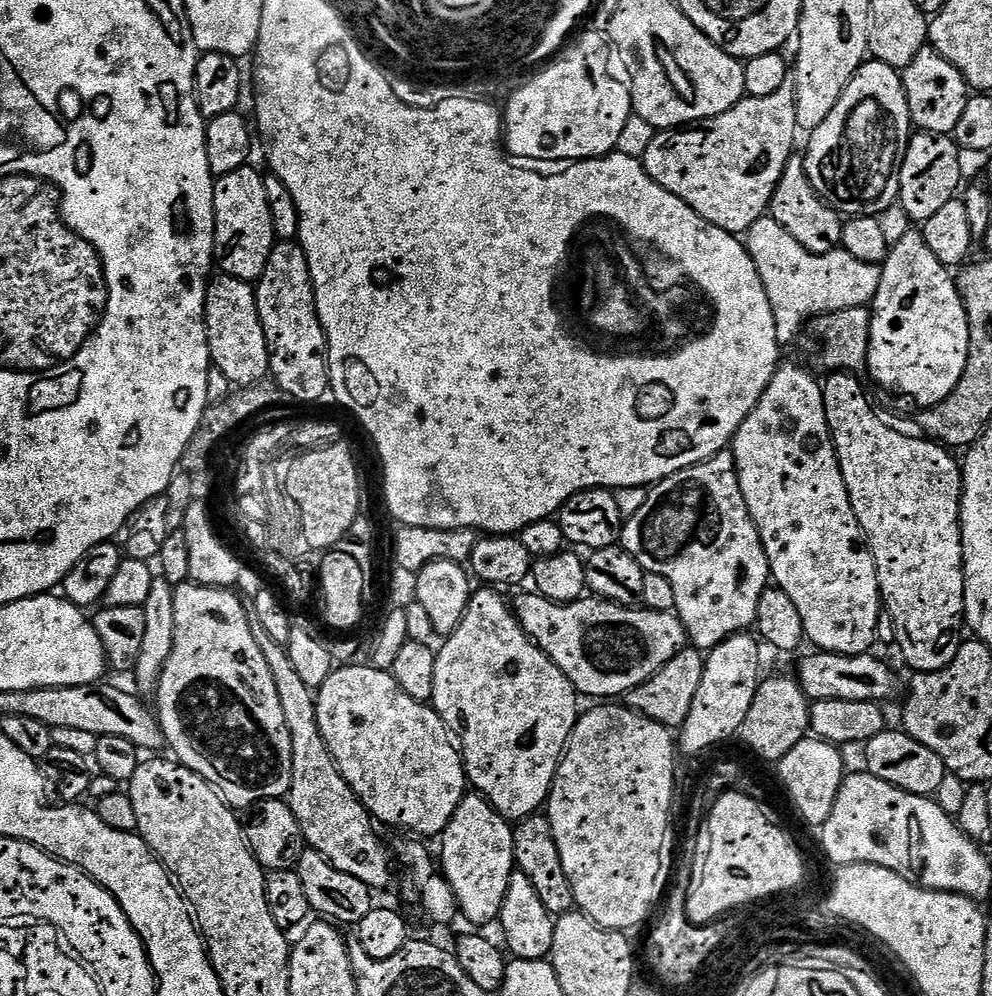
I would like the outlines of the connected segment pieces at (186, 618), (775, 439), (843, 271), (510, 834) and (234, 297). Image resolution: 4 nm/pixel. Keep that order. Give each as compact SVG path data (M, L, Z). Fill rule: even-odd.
M185 582L175 585L174 594L174 650L170 650L170 658L160 675L160 681L156 683L154 695L156 695L155 711L158 713L160 728L164 731L167 747L173 748L175 759L186 765L191 772L198 773L203 780L208 781L233 809L251 809L253 804L260 800L278 800L287 797L292 788L292 775L294 774L294 754L292 753L292 738L290 726L283 713L282 698L278 694L278 686L274 680L274 674L268 665L268 659L264 653L261 641L256 641L252 633L252 624L248 621L248 612L244 604L235 596L235 591L228 588L217 588L210 584L197 584Z
M781 363L777 367L774 378L770 378L770 386L758 398L758 406L750 410L746 422L736 431L732 437L730 451L736 457L736 473L740 479L740 489L746 498L746 504L760 531L760 541L764 543L764 553L768 555L768 567L771 579L775 587L786 590L798 606L798 614L802 614L802 626L804 635L809 641L813 640L817 649L825 652L837 652L838 654L850 654L851 656L862 656L873 651L872 643L878 640L878 622L882 611L882 597L880 595L880 583L878 582L878 570L874 562L874 554L868 548L868 538L865 536L858 518L854 514L854 506L850 502L850 494L846 490L844 475L840 469L840 463L836 457L836 443L832 440L832 431L826 418L826 406L824 405L824 390L821 381L815 380L800 364Z
M771 218L759 220L746 234L746 247L748 253L752 255L752 260L755 262L758 274L764 283L766 294L770 298L770 306L774 310L774 318L776 319L778 342L781 346L788 346L788 343L803 328L805 331L809 321L824 315L825 312L862 308L871 305L872 301L876 299L881 274L881 269L877 265L862 262L843 250L827 252L826 254L808 252L777 220Z
M479 794L465 795L464 801L458 806L454 818L444 828L442 841L444 849L438 852L438 862L443 875L456 895L458 908L476 924L484 924L487 920L495 921L500 915L512 874L516 868L516 834L513 825L504 817L504 813Z
M217 275L208 286L204 321L208 327L213 365L226 374L232 386L259 384L269 375L268 343L258 314L256 289L249 281Z

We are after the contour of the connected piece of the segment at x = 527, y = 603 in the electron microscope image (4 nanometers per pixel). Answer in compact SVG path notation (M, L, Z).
M529 590L525 596L514 600L514 611L525 632L564 671L581 697L623 697L631 688L638 687L655 672L662 670L670 658L674 658L686 647L684 623L672 612L656 612L652 608L615 604L613 600L599 598L581 598L568 604L559 604L535 590Z

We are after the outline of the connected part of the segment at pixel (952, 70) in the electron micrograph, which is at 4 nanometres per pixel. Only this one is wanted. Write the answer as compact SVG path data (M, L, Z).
M925 46L908 67L903 69L902 79L913 125L921 132L955 133L958 118L962 118L962 110L966 110L970 95L968 84L960 71L946 62L946 58L942 58L942 54L938 54L935 48Z

